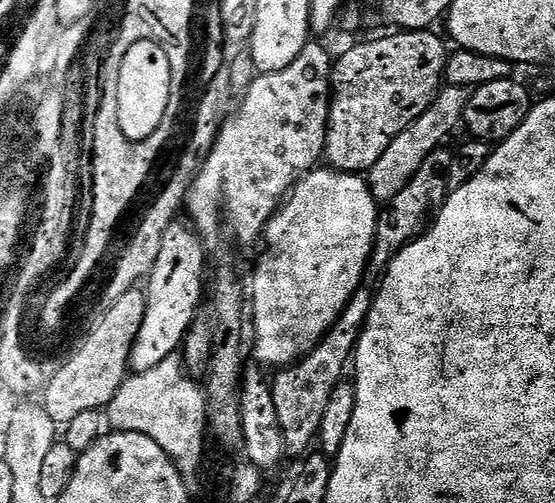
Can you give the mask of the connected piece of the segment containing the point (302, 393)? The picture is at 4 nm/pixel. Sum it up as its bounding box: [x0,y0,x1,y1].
[271,286,373,457]

